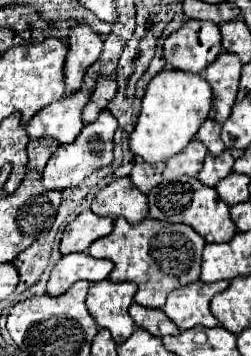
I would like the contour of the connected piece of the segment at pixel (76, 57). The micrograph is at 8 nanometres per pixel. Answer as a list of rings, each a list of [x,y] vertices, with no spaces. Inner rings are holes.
[[[78,25],[70,31],[68,55],[64,63],[64,83],[66,95],[76,93],[82,87],[82,79],[86,69],[100,57],[102,41],[98,33],[92,33],[86,25]]]

